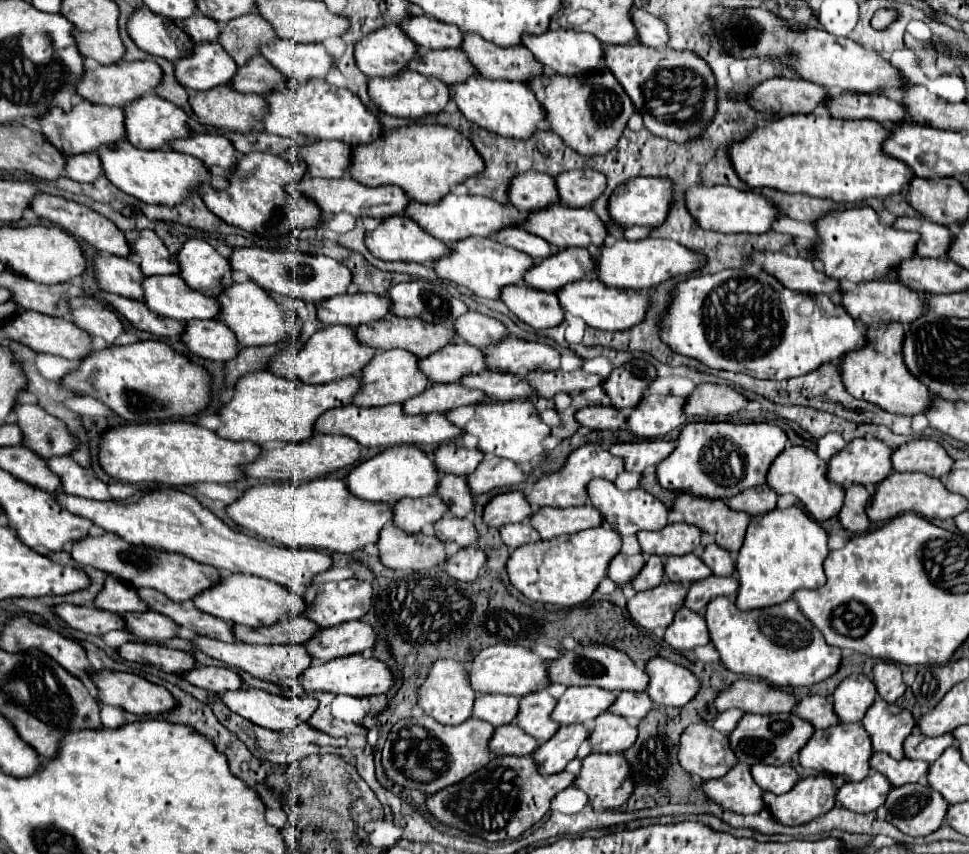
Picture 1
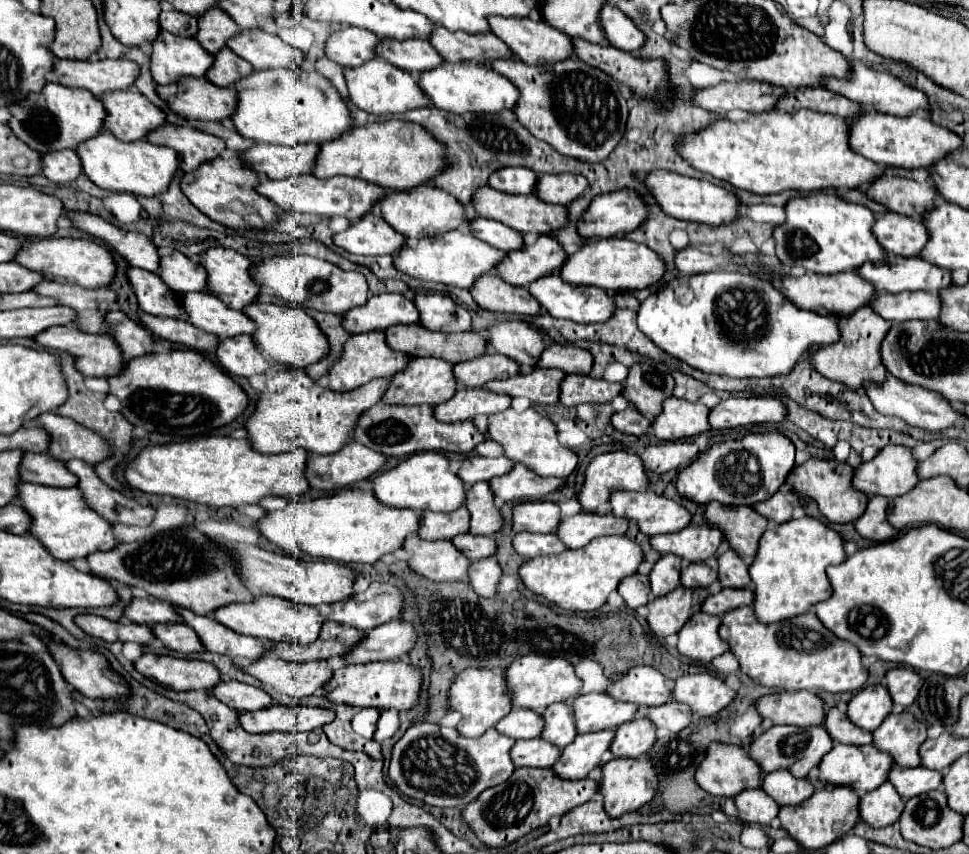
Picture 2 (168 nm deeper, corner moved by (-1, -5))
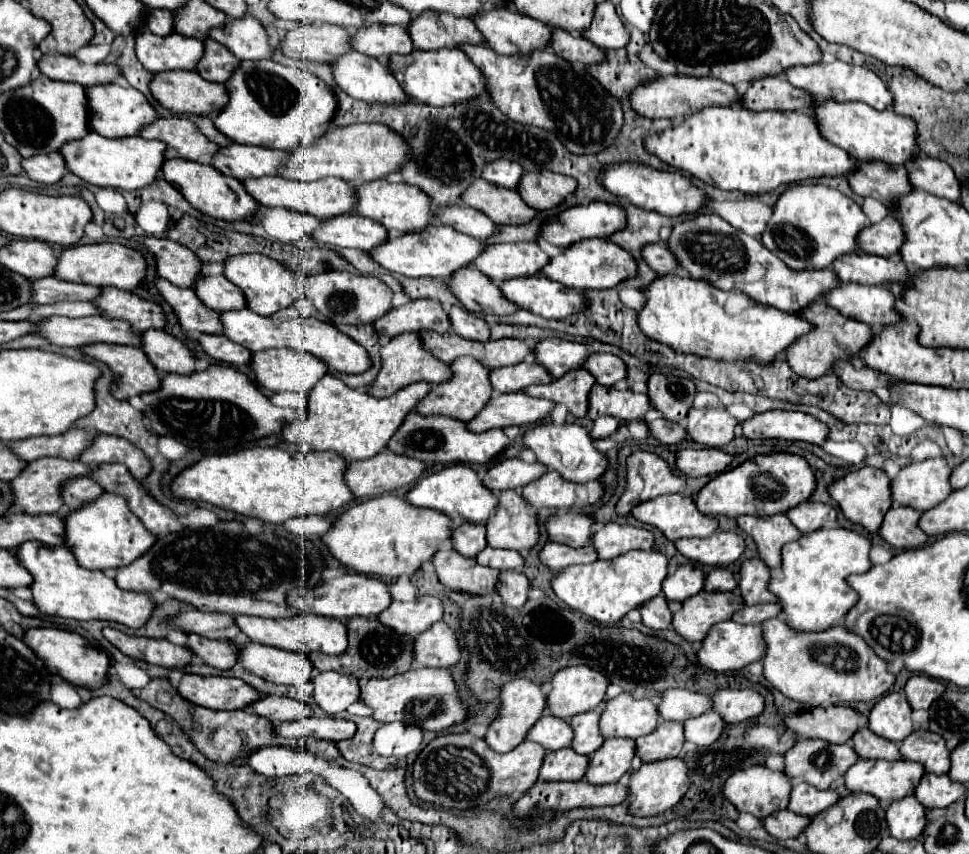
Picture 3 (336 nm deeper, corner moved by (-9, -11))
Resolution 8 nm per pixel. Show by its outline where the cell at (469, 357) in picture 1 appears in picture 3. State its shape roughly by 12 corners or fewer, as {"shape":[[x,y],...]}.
{"shape":[[535,361],[491,371],[499,393],[523,391],[555,377]]}

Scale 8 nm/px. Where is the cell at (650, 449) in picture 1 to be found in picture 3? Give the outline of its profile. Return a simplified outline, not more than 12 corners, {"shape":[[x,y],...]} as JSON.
{"shape":[[713,447],[677,453],[677,469],[689,477],[717,475],[733,455]]}

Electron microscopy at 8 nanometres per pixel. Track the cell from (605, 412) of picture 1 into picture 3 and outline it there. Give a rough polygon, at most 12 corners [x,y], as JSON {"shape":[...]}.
{"shape":[[661,419],[647,423],[665,445],[689,441],[685,427]]}

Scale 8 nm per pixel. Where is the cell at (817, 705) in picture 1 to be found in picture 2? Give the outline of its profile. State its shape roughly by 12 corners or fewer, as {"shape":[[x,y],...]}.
{"shape":[[837,707],[827,709],[823,727],[835,743],[869,745],[859,729]]}

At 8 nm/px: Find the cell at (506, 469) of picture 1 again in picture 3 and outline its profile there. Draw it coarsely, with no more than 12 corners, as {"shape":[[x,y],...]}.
{"shape":[[557,471],[523,487],[533,507],[589,507],[601,481],[573,483]]}

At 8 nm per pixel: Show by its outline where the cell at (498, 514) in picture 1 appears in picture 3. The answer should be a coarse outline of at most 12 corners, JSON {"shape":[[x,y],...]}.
{"shape":[[581,513],[553,515],[551,541],[585,547],[593,519]]}

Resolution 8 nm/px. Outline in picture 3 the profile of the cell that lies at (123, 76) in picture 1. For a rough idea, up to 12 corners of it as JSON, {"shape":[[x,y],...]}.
{"shape":[[39,55],[55,81],[83,87],[113,83],[115,65],[87,65],[73,55]]}

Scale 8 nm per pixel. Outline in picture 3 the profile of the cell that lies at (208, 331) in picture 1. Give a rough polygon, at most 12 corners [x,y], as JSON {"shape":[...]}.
{"shape":[[291,349],[253,353],[267,391],[309,393],[329,373],[321,359]]}

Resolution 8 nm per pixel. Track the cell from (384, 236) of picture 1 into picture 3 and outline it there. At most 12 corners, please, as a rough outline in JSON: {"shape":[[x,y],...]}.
{"shape":[[361,215],[323,219],[319,245],[369,251],[387,239],[381,223]]}

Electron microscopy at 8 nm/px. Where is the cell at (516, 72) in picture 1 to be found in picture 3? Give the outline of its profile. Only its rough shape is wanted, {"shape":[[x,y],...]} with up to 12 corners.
{"shape":[[417,15],[407,27],[415,49],[481,45],[471,19]]}

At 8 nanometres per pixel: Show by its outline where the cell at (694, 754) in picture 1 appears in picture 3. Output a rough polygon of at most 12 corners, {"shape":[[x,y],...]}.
{"shape":[[769,767],[735,771],[725,797],[765,819],[787,809],[791,779]]}

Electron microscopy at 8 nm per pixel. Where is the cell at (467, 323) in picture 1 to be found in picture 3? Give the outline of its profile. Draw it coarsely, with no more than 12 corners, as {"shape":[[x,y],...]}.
{"shape":[[557,337],[535,345],[537,363],[557,377],[581,369],[585,343]]}

